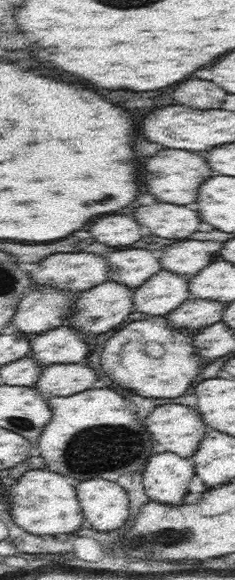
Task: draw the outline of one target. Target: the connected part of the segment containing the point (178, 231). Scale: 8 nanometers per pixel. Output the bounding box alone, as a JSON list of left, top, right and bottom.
[134,202,202,242]

